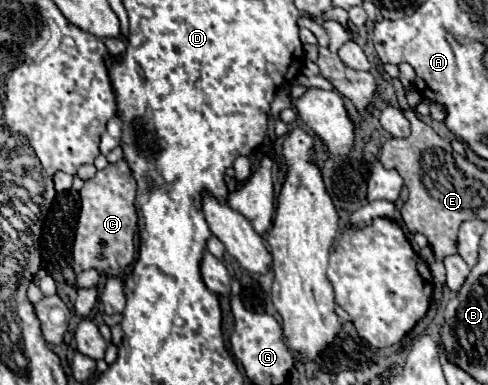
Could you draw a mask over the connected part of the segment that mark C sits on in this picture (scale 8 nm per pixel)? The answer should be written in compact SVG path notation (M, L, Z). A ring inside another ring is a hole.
M126 160L108 164L104 170L98 170L94 178L86 180L82 190L82 210L74 240L74 272L80 274L88 268L98 268L100 272L118 274L134 262L134 230L138 224L138 212L134 206L136 200L136 180Z

